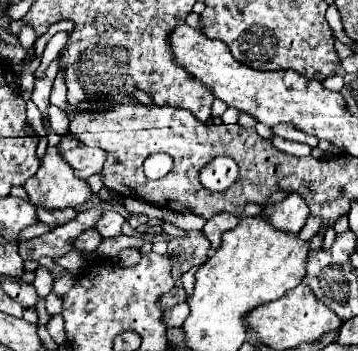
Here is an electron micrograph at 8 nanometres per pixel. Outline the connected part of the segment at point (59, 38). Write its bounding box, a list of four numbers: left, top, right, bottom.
[35,31,67,78]

